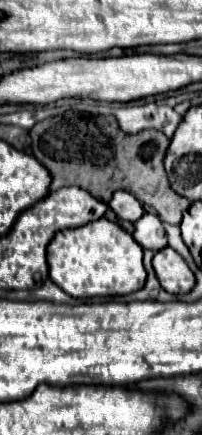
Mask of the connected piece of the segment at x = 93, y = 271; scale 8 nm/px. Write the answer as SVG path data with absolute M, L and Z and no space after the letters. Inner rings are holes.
M98 219L94 223L64 229L48 243L50 279L72 297L114 297L142 289L146 271L142 267L142 247L118 223Z

